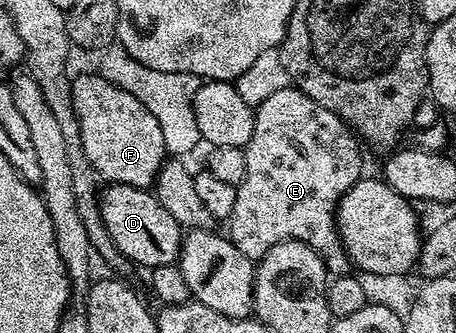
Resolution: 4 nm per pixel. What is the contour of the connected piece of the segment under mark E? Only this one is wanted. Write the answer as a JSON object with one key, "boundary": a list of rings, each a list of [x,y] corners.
{"boundary":[[[288,86],[277,94],[270,95],[255,108],[253,138],[249,138],[245,149],[245,178],[237,185],[233,214],[226,221],[226,235],[245,254],[245,258],[258,261],[277,242],[296,240],[305,242],[323,260],[332,277],[350,276],[353,265],[339,237],[337,213],[339,199],[364,175],[363,152],[356,133],[333,110],[325,110],[321,102],[313,102],[309,94],[297,87]]]}

